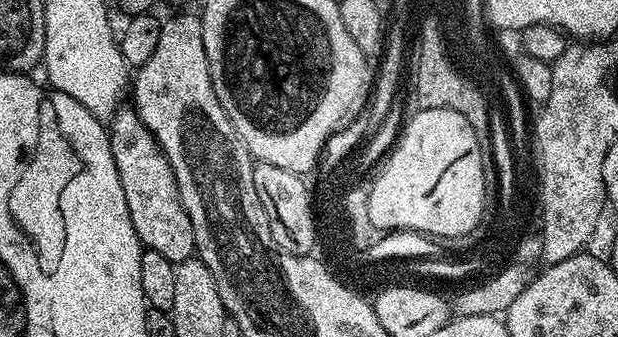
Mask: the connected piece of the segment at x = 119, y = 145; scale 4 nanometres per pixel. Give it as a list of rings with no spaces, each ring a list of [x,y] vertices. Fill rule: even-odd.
[[[118,109],[114,126],[110,125],[108,132],[115,168],[123,184],[123,196],[127,196],[131,224],[135,224],[135,232],[144,249],[159,252],[159,256],[167,256],[174,264],[192,258],[197,249],[195,232],[191,228],[191,216],[187,216],[181,203],[175,172],[136,109],[125,109]]]

